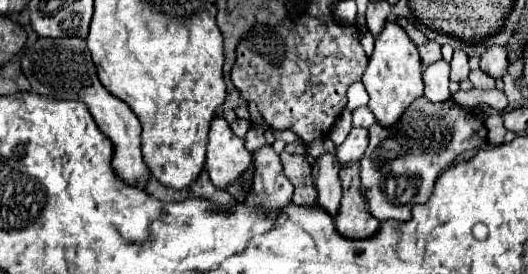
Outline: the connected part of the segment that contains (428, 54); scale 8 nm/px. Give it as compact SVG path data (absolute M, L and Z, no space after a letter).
M428 40L426 44L422 44L422 46L418 48L418 52L420 52L420 58L422 58L422 64L424 64L424 66L430 64L430 62L436 62L438 58L442 58L442 54L440 54L440 44L434 42L434 40Z

